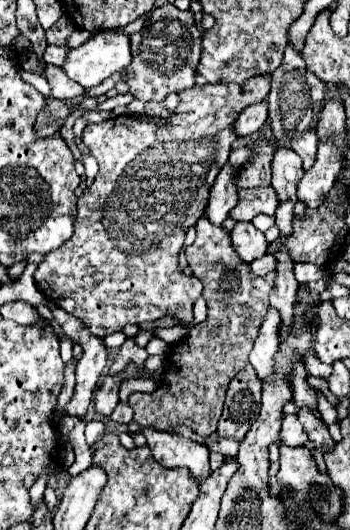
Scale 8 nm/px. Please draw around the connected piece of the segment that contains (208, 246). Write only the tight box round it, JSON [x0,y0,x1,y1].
[130,218,274,438]

